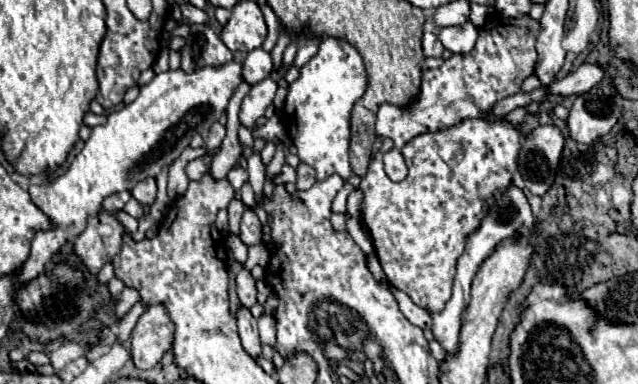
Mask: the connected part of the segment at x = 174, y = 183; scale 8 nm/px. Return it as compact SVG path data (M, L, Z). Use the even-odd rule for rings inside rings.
M185 148L183 154L171 164L171 168L169 168L169 182L167 182L167 196L171 200L179 198L187 190L187 184L189 184L189 178L185 174L187 162L191 162L191 160L195 160L195 158L203 156L203 154L207 154L205 148L197 148L197 150L195 148Z

